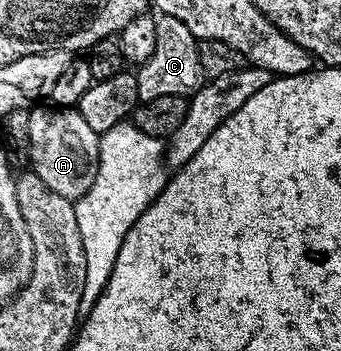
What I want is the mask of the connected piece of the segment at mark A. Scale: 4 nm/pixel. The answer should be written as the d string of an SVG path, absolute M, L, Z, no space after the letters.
M52 104L40 106L30 113L29 162L32 173L37 174L51 192L59 192L59 196L70 200L82 198L87 188L95 184L99 136L75 108L58 108Z

